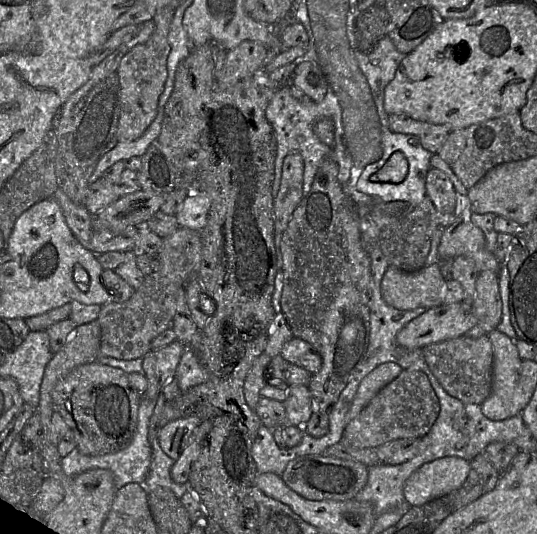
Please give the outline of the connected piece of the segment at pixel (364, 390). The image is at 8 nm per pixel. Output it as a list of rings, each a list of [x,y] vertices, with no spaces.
[[[387,362],[379,365],[362,379],[352,405],[346,414],[346,423],[353,420],[387,384],[393,381],[403,368],[396,363]]]

